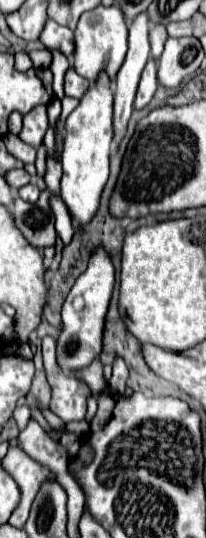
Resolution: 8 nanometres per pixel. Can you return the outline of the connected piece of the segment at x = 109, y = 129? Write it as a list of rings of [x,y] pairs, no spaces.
[[[99,73],[97,81],[91,83],[87,93],[81,97],[79,105],[65,121],[63,137],[63,177],[61,177],[61,197],[67,203],[71,215],[81,223],[89,223],[99,207],[101,191],[109,177],[109,155],[113,139],[113,89],[107,73]]]

